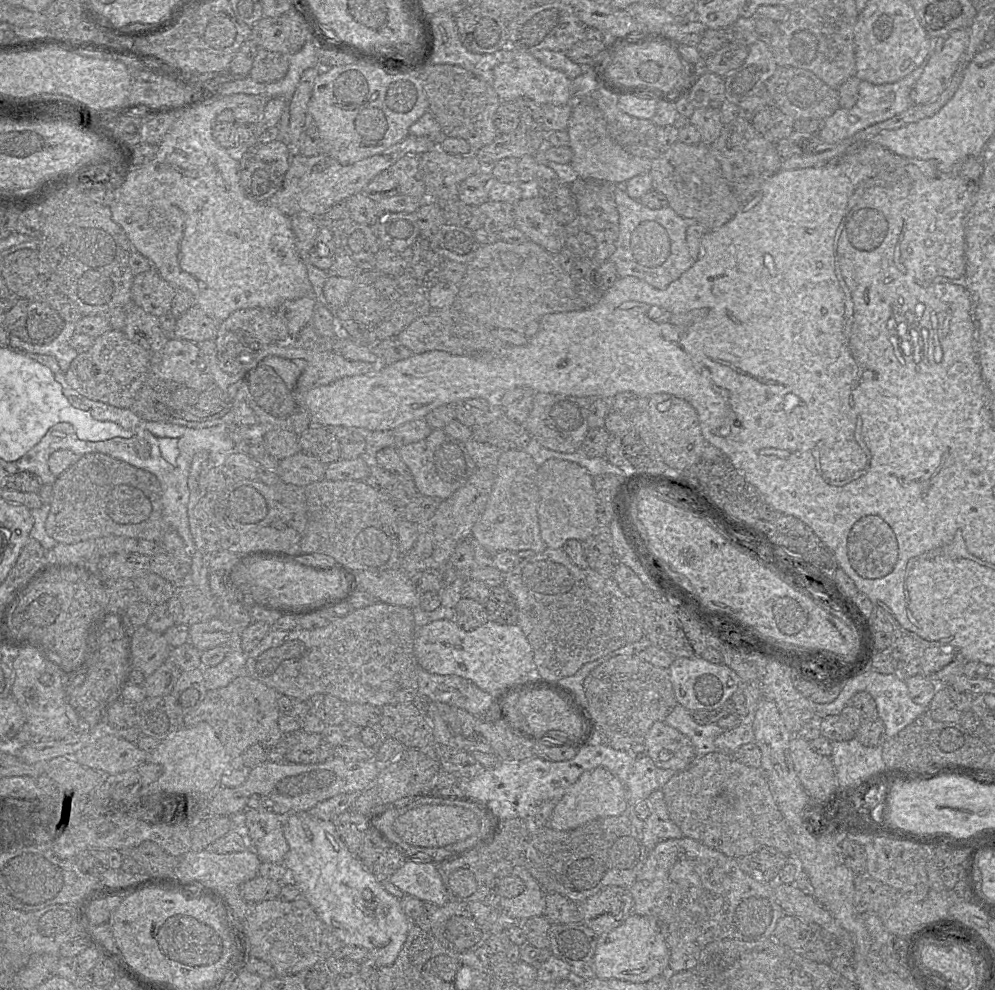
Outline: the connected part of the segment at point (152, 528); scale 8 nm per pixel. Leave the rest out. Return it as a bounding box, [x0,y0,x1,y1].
[45,453,164,543]

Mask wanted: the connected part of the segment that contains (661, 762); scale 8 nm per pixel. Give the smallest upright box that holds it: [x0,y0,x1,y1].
[644,721,697,771]

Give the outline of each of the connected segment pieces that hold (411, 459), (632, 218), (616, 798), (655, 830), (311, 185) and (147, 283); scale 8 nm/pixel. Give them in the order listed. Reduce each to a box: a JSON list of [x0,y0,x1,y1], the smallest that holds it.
[[396,429,477,499],[610,182,698,289],[548,767,628,830],[642,789,684,851],[268,135,439,217],[131,269,176,317]]

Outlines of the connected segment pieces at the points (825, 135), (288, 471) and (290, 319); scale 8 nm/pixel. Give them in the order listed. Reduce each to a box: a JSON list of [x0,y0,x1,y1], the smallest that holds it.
[[817,59,928,143],[276,451,326,487],[277,295,316,339]]

